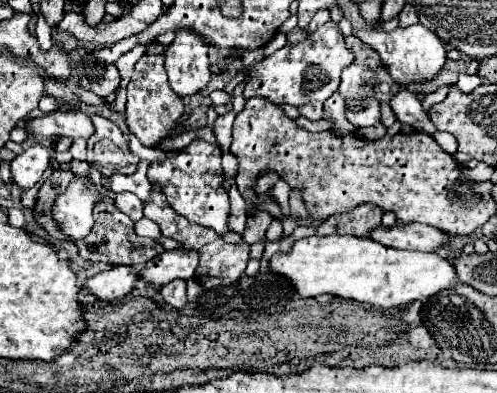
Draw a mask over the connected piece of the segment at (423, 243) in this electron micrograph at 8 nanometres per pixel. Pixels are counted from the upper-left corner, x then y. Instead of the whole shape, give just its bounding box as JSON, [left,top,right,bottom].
[369,221,447,251]

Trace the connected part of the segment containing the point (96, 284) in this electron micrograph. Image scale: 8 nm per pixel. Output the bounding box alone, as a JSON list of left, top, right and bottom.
[85,265,139,301]

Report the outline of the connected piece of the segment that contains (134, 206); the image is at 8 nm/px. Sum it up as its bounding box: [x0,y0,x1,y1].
[115,193,143,221]

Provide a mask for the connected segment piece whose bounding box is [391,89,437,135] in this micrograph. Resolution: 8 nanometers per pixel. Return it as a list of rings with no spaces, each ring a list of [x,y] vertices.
[[[401,89],[393,99],[391,99],[391,109],[397,115],[399,123],[407,123],[415,127],[421,133],[433,135],[437,127],[429,121],[429,113],[423,109],[421,101],[407,89]]]

